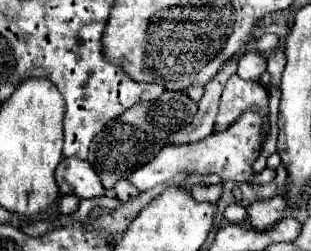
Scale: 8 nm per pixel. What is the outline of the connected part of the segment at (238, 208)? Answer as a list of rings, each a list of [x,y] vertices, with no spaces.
[[[234,202],[234,204],[226,206],[224,218],[226,218],[228,222],[232,222],[232,224],[240,224],[240,222],[244,222],[244,218],[246,218],[246,208],[244,208],[242,204]]]

